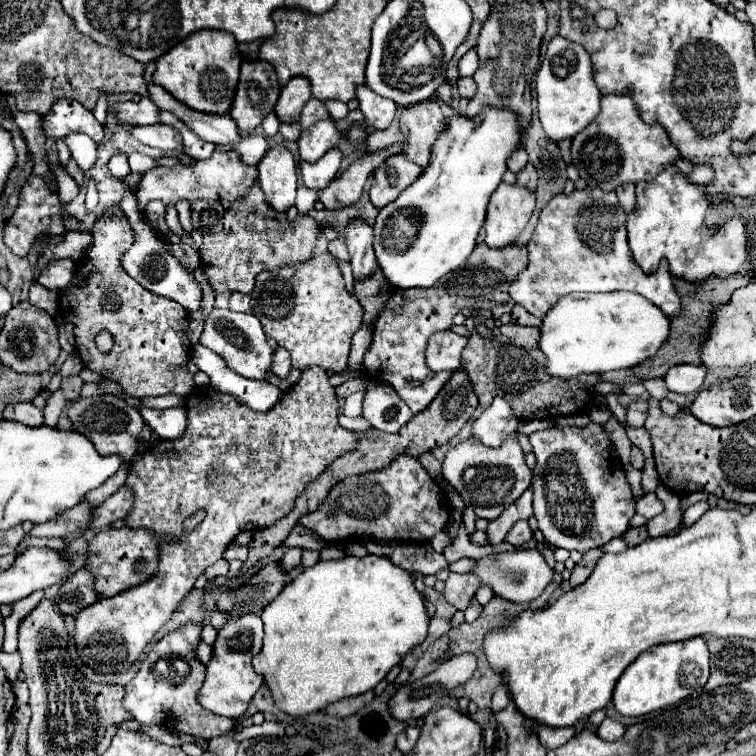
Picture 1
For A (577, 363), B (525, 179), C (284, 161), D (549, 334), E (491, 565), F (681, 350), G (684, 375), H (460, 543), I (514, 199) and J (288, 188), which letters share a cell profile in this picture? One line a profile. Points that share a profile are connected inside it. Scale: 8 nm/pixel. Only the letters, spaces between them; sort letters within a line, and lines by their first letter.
A D
B
C J
E
F
G
H
I

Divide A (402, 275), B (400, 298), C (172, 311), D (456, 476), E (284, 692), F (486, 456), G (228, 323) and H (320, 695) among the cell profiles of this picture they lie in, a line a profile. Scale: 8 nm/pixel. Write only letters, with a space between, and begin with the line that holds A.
A
B
C
D F
E H
G

